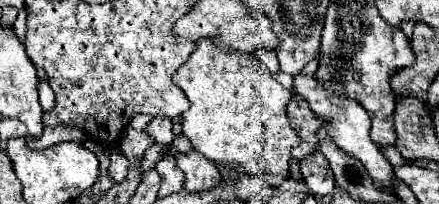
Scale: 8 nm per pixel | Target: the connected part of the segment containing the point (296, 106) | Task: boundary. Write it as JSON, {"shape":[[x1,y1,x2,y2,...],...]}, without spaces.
{"shape":[[300,95,292,97,290,107,288,107,288,117,290,117,292,129,296,129,296,133,300,137,300,145,298,145,298,149,292,151,292,159,300,161,316,151,316,131,324,125,324,121,320,121,308,109,308,103]]}

